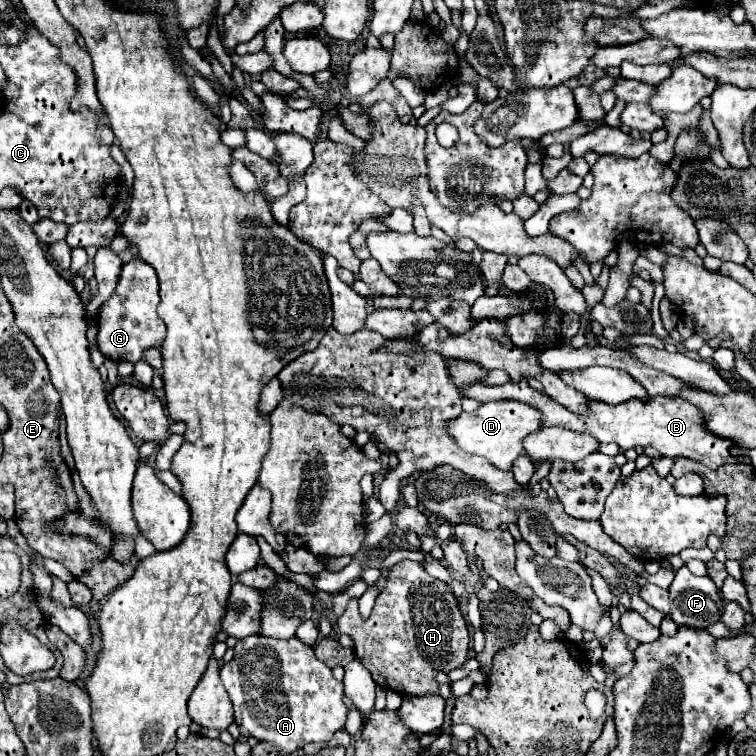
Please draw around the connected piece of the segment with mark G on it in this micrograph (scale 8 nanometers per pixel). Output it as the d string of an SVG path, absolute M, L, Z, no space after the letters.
M133 258L123 265L119 284L109 300L103 302L97 316L97 344L109 360L139 362L147 348L159 348L165 340L165 324L157 316L159 284L153 266L141 258Z

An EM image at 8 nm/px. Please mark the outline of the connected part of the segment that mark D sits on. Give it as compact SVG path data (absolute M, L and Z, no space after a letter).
M515 400L485 402L475 412L461 412L461 416L447 422L447 432L461 450L465 450L467 454L483 456L495 468L505 472L511 472L513 460L519 454L523 454L523 444L521 444L523 436L535 432L535 428L541 428L541 414L535 408Z

